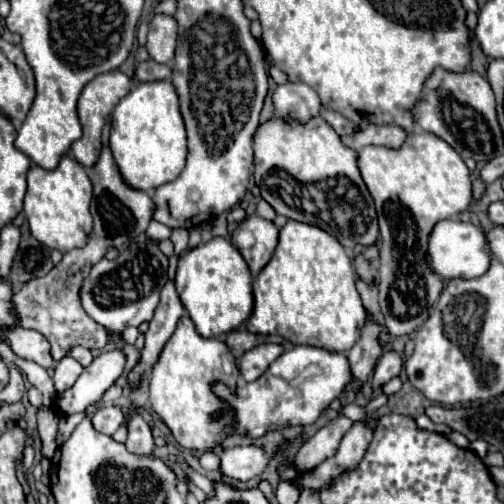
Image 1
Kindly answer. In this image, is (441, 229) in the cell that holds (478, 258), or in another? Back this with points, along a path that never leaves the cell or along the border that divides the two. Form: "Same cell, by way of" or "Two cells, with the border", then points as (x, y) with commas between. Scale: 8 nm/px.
Same cell, by way of (460, 246)

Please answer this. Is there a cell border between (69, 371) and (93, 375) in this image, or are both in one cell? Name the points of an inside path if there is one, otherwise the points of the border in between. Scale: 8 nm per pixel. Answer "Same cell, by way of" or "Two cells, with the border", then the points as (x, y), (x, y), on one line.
Two cells, with the border (57, 393), (65, 392), (68, 388), (71, 388), (84, 371), (84, 367)

